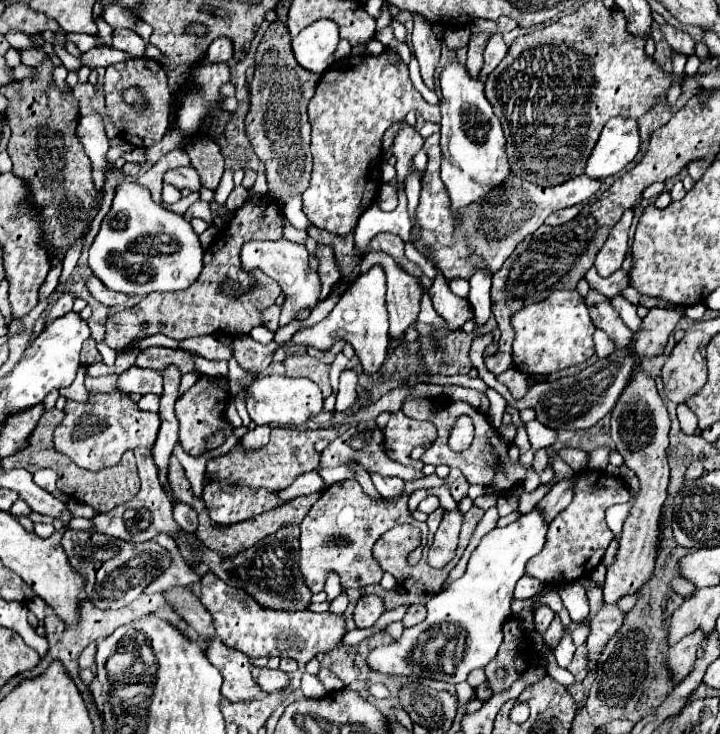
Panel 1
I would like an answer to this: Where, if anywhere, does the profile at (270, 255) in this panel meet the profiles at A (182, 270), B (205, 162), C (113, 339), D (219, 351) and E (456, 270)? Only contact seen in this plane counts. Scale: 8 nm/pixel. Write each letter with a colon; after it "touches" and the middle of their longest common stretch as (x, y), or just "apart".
A: apart
B: apart
C: touches (259, 268)
D: apart
E: apart

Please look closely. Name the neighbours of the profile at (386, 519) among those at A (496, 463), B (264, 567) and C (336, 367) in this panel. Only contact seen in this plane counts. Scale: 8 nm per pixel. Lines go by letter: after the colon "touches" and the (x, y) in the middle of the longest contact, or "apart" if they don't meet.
A: touches (462, 474)
B: touches (298, 563)
C: apart

